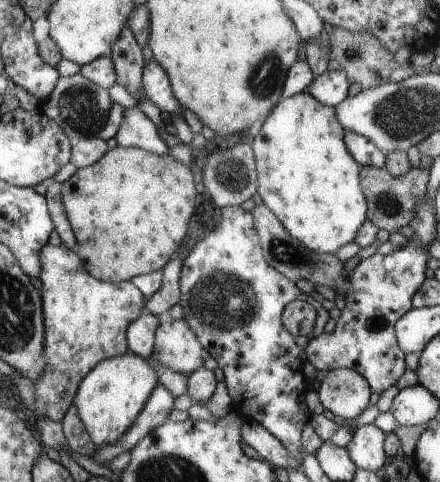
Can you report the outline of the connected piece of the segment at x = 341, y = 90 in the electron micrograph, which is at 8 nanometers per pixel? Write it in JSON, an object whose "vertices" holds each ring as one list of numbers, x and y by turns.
{"vertices":[[325,68,324,72,310,83,307,91,322,104,335,108,348,98,350,84,346,72]]}

